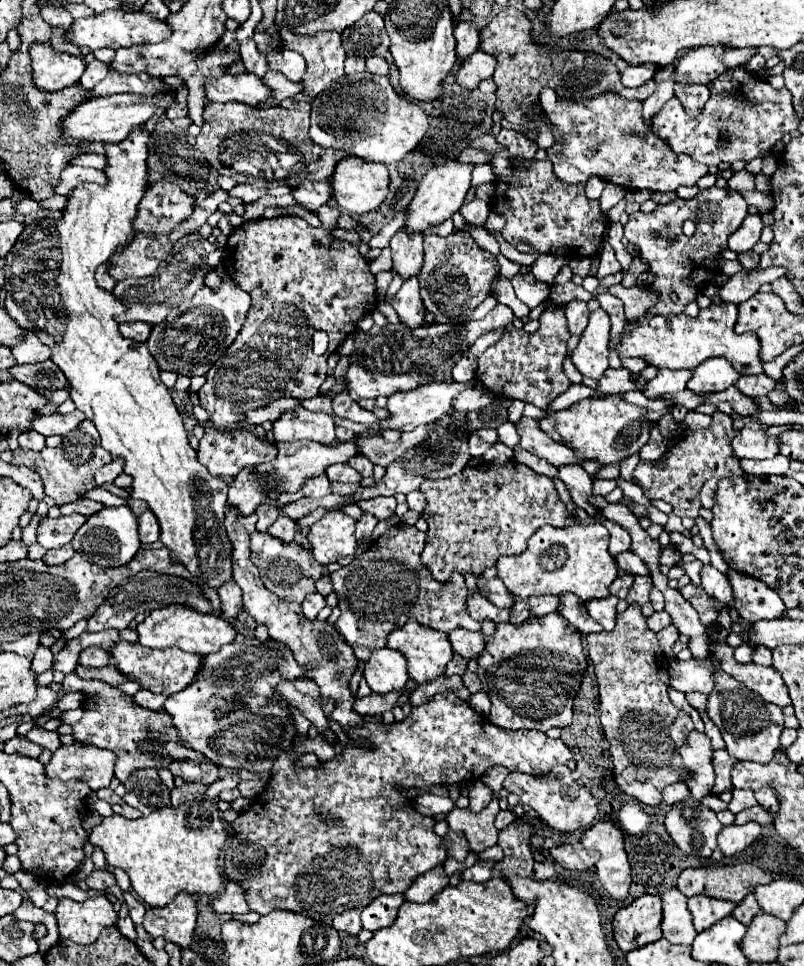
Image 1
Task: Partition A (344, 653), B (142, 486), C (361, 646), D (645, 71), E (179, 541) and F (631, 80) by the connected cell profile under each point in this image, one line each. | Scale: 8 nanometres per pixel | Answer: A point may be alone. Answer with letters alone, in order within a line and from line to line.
A
B E
C
D F

